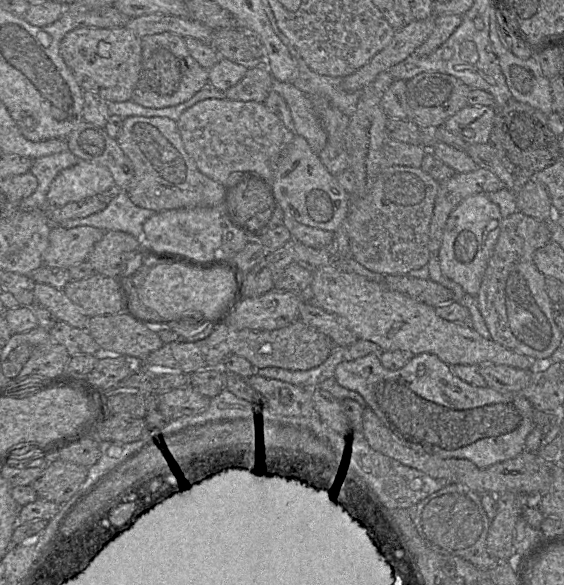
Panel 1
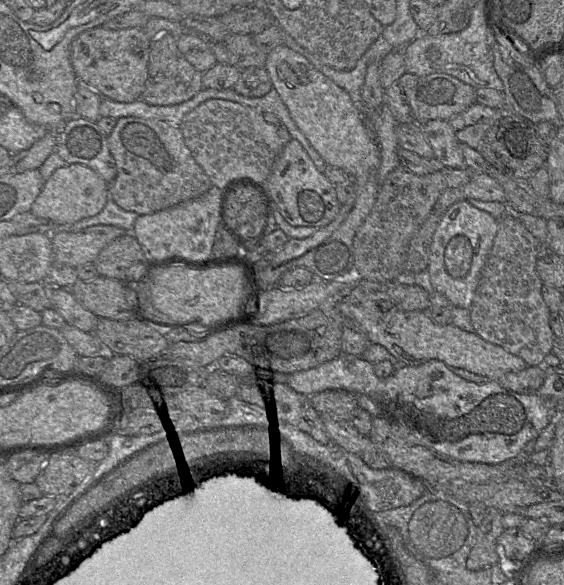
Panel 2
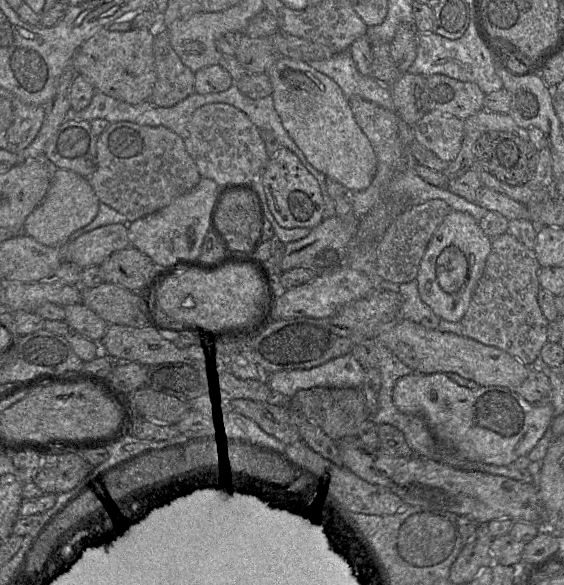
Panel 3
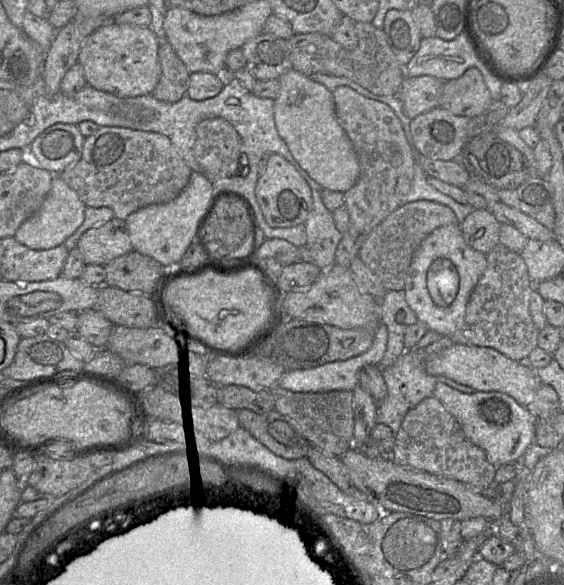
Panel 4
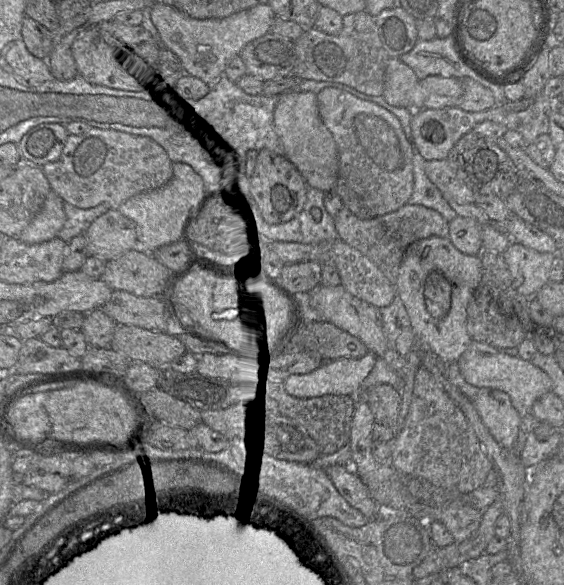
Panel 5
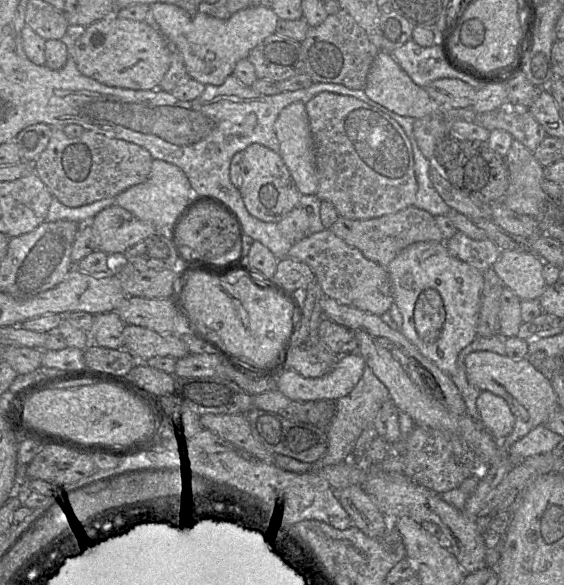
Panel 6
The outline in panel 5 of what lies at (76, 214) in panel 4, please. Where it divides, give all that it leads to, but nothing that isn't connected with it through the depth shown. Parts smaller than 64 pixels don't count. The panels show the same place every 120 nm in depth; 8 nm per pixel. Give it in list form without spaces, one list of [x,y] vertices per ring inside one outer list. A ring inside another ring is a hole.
[[[53,190],[48,194],[41,211],[18,236],[27,244],[39,244],[58,236],[66,221],[64,201]]]

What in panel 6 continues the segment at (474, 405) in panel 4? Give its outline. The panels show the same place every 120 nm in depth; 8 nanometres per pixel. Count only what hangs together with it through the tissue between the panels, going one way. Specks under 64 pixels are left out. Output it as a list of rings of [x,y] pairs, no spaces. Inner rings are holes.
[[[480,391],[477,410],[483,426],[496,440],[507,437],[514,427],[514,416],[507,402],[489,391]]]

